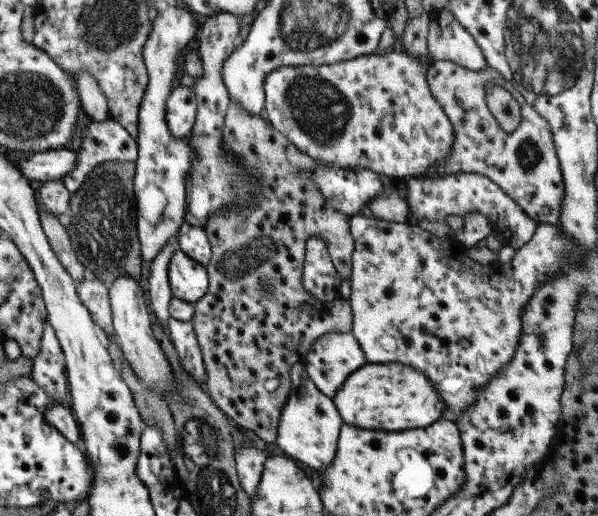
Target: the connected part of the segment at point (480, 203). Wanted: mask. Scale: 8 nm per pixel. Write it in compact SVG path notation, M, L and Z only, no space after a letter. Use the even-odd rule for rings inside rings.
M454 173L443 174L443 176L414 176L408 177L405 180L405 193L403 199L408 208L408 222L417 225L419 219L431 219L431 221L445 222L449 215L455 215L463 218L466 214L477 213L490 224L491 230L495 234L499 234L503 238L503 246L509 245L514 250L525 245L529 239L532 239L536 229L536 224L533 219L529 218L520 208L519 205L509 195L505 194L499 186L495 185L488 177L478 173Z

